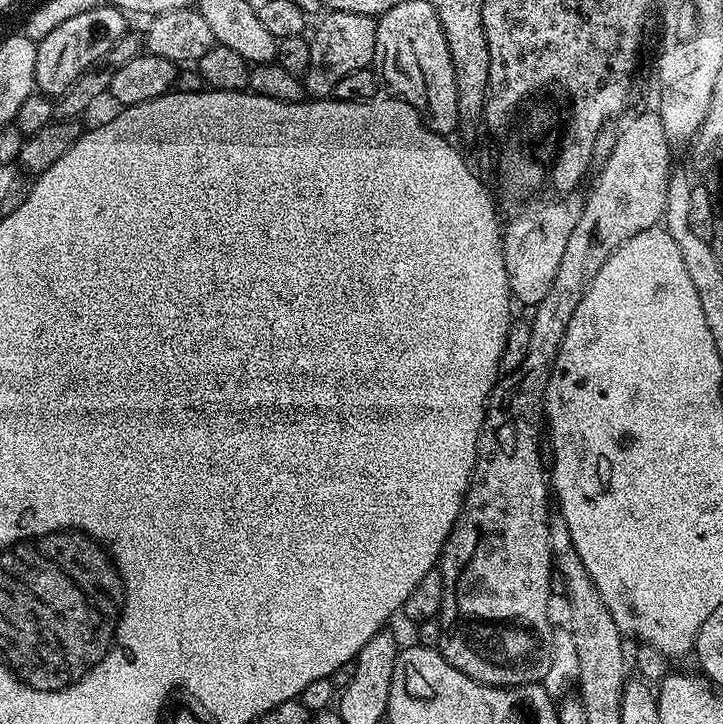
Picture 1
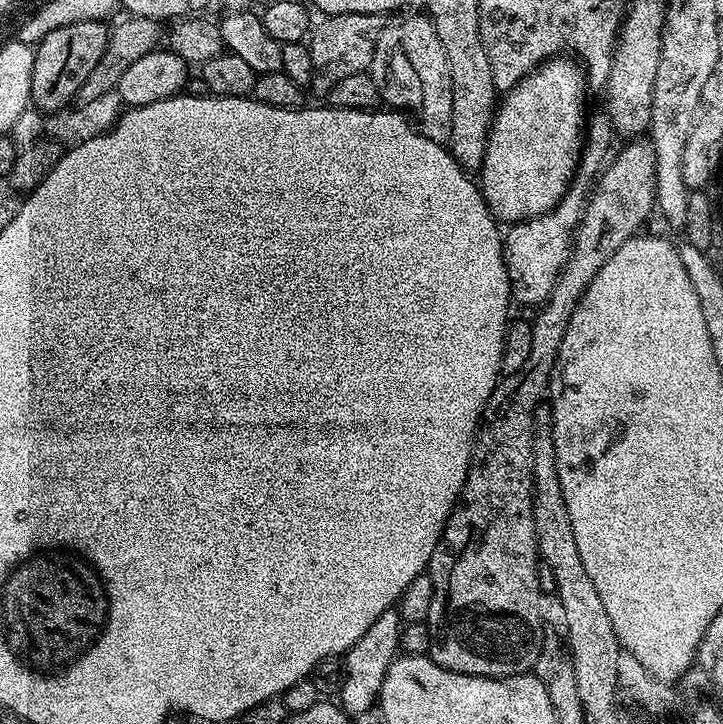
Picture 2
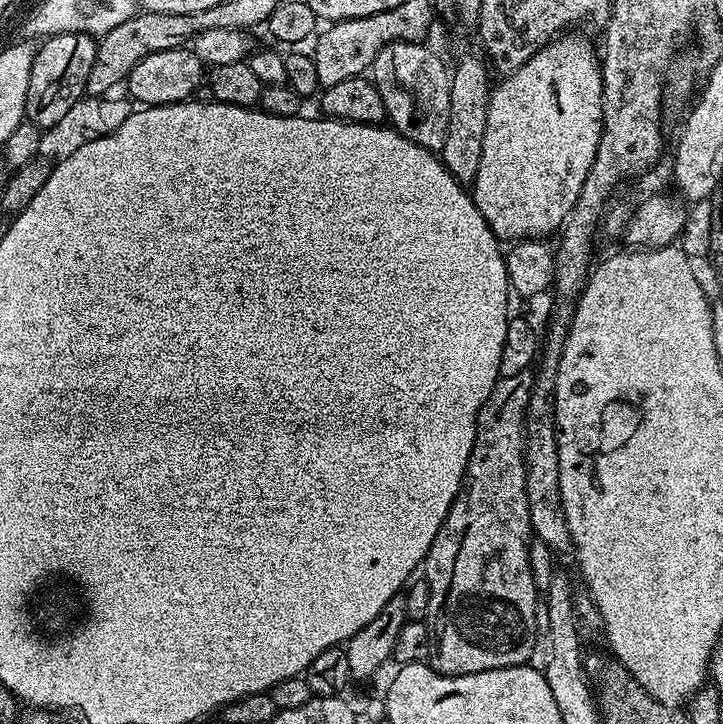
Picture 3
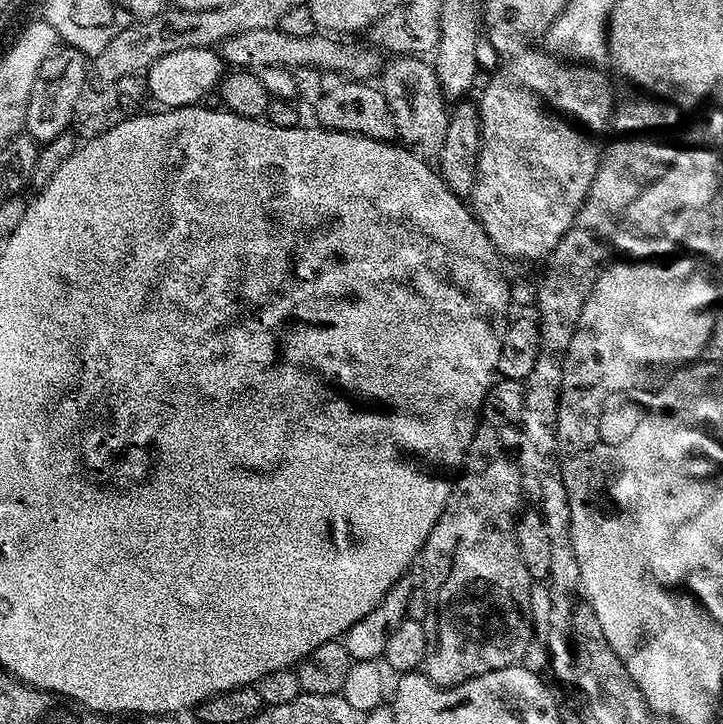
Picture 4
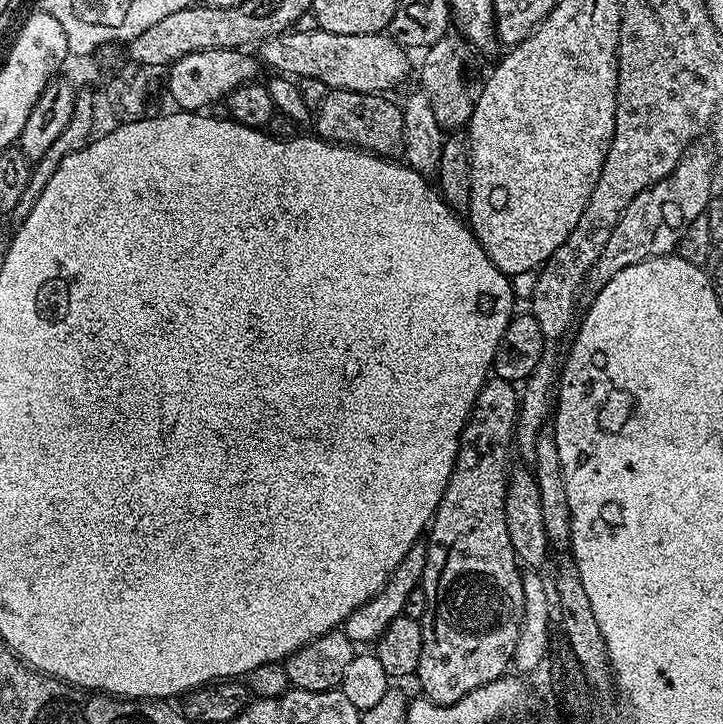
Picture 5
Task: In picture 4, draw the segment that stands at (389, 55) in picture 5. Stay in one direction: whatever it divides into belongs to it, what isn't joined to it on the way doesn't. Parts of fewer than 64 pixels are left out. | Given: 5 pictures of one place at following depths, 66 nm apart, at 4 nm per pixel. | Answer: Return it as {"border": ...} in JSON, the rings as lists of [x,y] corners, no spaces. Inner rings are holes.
{"border":[[[279,27],[266,30],[246,30],[226,38],[218,46],[220,59],[225,65],[236,70],[259,70],[265,66],[282,66],[283,68],[319,68],[325,74],[340,72],[342,76],[353,79],[369,79],[382,68],[381,53],[368,48],[355,48],[352,44],[343,44],[343,39],[333,38],[328,34],[317,34],[310,38],[293,38],[280,31]]]}

